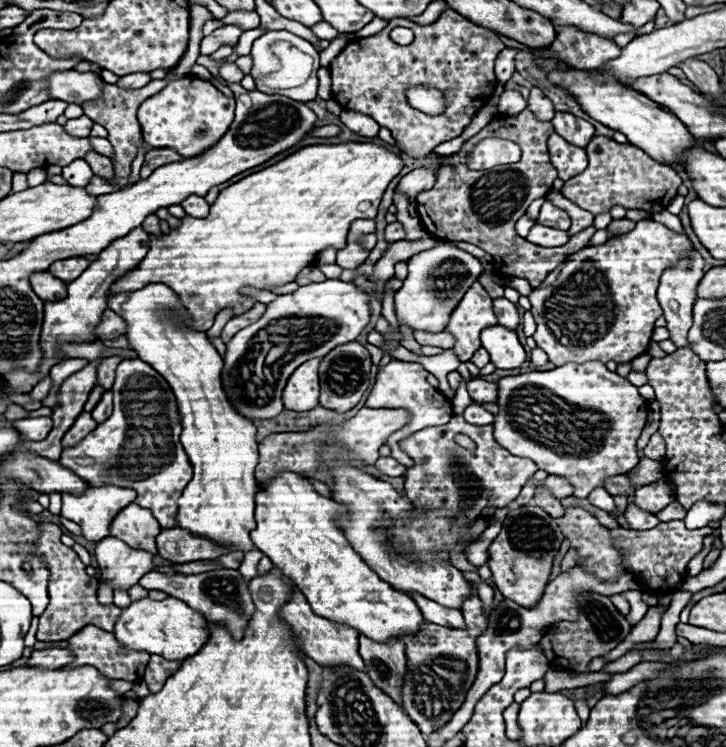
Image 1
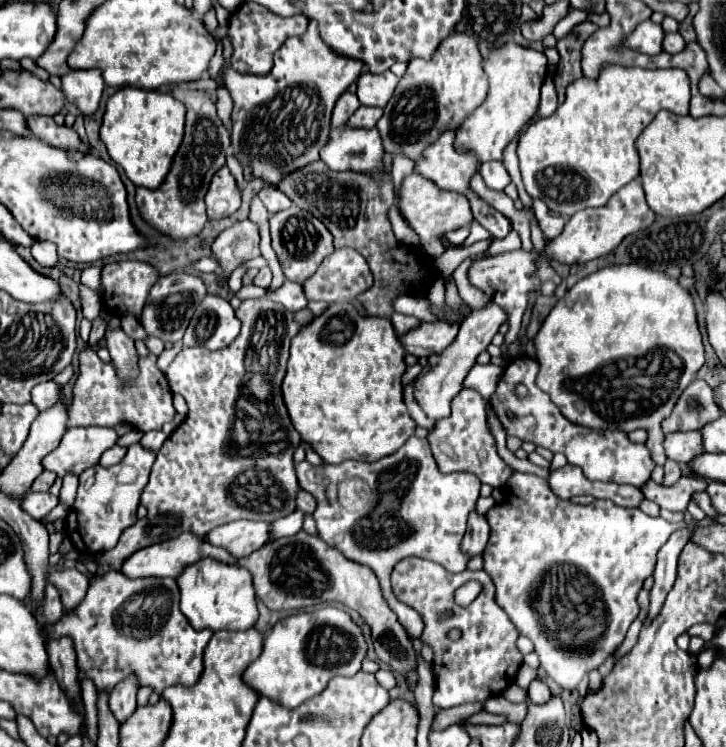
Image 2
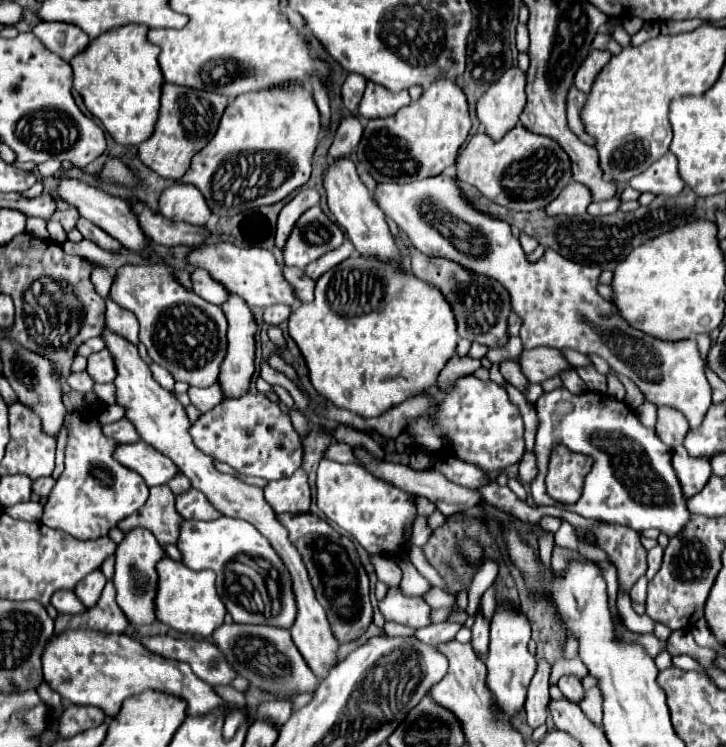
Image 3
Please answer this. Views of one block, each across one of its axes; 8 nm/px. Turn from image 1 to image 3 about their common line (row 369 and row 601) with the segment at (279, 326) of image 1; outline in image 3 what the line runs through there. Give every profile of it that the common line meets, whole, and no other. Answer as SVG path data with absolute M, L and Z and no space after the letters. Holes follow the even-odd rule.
M226 516L212 522L184 520L178 548L182 552L182 562L188 568L216 572L218 594L234 622L268 624L278 628L290 628L294 624L298 608L290 572L270 542L252 524Z

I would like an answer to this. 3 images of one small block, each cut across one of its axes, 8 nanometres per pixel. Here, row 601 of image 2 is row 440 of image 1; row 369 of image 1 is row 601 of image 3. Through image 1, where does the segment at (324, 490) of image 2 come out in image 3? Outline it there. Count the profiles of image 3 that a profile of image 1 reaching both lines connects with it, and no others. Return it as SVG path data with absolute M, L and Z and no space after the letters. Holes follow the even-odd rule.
M390 588L380 602L380 610L386 620L394 620L412 628L424 628L430 624L430 606L422 598L406 598L398 588Z

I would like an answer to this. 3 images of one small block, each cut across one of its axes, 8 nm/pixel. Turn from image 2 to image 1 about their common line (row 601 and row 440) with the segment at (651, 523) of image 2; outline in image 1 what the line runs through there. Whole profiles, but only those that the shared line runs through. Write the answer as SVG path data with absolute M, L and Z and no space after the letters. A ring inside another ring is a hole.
M570 362L554 370L506 376L498 382L496 404L500 408L494 418L496 442L514 456L530 458L548 474L566 478L574 486L576 498L588 498L594 488L604 486L608 476L628 474L640 460L636 454L636 440L646 424L648 402L638 394L634 384L610 372L602 362Z

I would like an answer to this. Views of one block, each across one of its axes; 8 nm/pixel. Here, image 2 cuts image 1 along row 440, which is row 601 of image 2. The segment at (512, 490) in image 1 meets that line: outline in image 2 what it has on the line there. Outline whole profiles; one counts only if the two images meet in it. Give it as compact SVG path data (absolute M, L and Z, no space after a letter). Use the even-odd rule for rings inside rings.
M406 558L398 562L392 572L392 588L400 602L422 614L424 630L420 640L434 650L432 670L436 678L436 708L452 708L466 702L488 700L492 696L500 696L514 682L522 666L522 654L516 646L520 634L518 628L510 622L508 614L496 604L494 584L484 570L464 570L460 574L450 574L436 562L422 558ZM468 580L482 582L484 590L470 606L464 608L454 602L454 592ZM450 630L460 630L460 638L450 640Z

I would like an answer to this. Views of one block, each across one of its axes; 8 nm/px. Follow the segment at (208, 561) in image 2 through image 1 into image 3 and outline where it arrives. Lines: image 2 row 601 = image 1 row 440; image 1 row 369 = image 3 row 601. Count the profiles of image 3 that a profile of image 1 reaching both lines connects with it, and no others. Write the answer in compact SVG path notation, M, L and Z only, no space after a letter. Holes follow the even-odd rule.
M164 556L156 564L156 572L158 572L158 588L156 588L156 598L154 598L156 618L172 626L174 630L194 634L200 638L210 638L214 628L218 628L224 622L224 614L226 614L224 602L220 600L214 586L216 574L212 570L194 572L186 568L182 562L176 562L168 556Z

